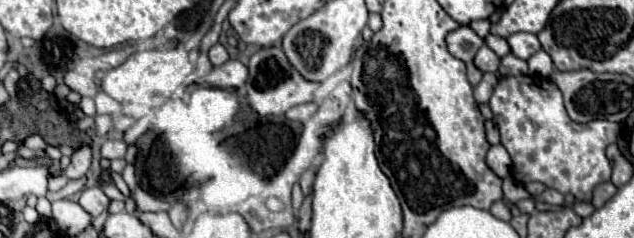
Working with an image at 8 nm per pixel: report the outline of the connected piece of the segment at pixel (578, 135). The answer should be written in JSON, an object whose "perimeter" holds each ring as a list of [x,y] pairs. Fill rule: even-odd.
{"perimeter":[[[518,75],[518,77],[500,77],[498,85],[492,91],[492,97],[488,101],[492,113],[494,113],[494,125],[500,131],[502,145],[508,149],[512,157],[512,177],[526,185],[530,181],[540,181],[546,187],[552,187],[560,193],[572,193],[576,201],[590,201],[592,189],[598,183],[610,181],[610,161],[606,157],[606,147],[616,143],[618,139],[618,125],[610,121],[590,121],[590,123],[576,123],[568,117],[562,93],[552,85],[548,79],[538,79],[530,75]]]}

